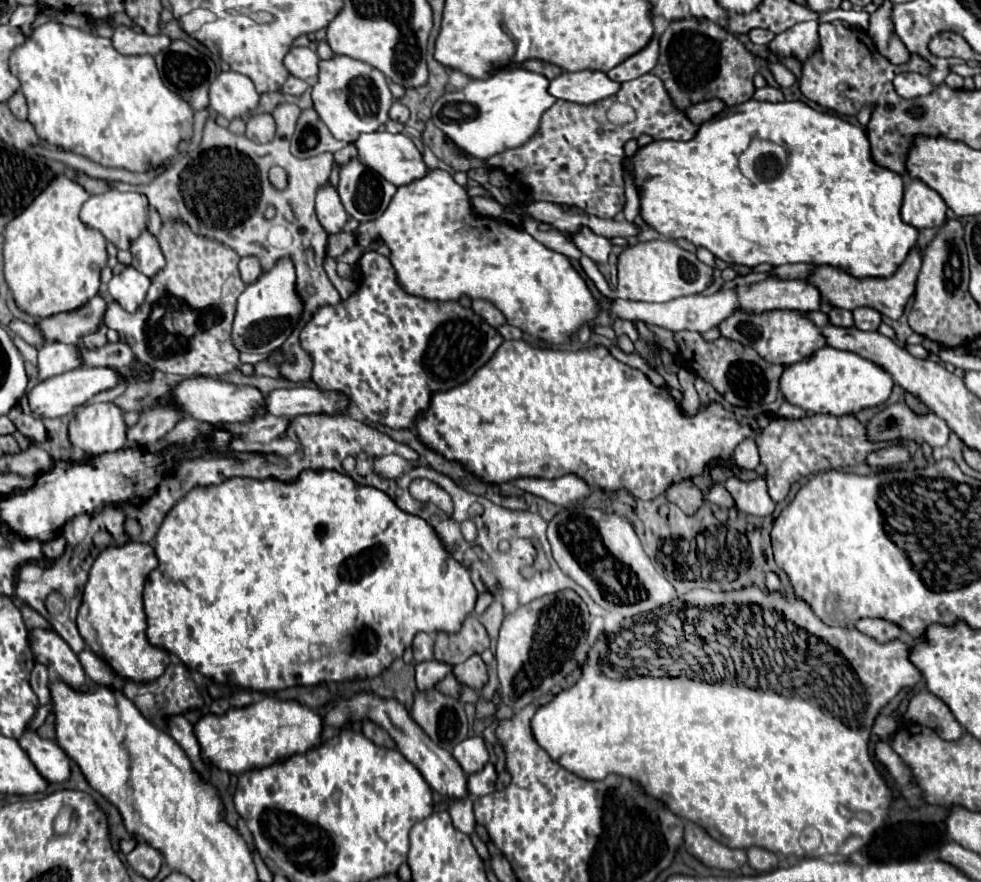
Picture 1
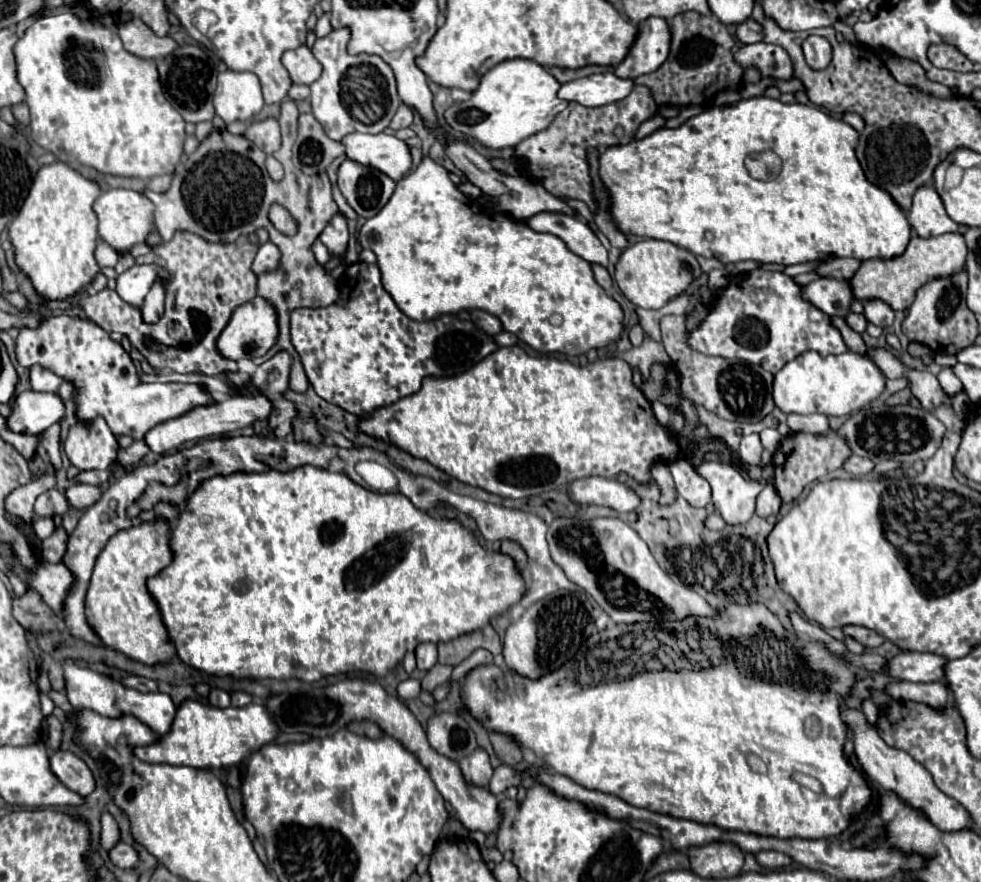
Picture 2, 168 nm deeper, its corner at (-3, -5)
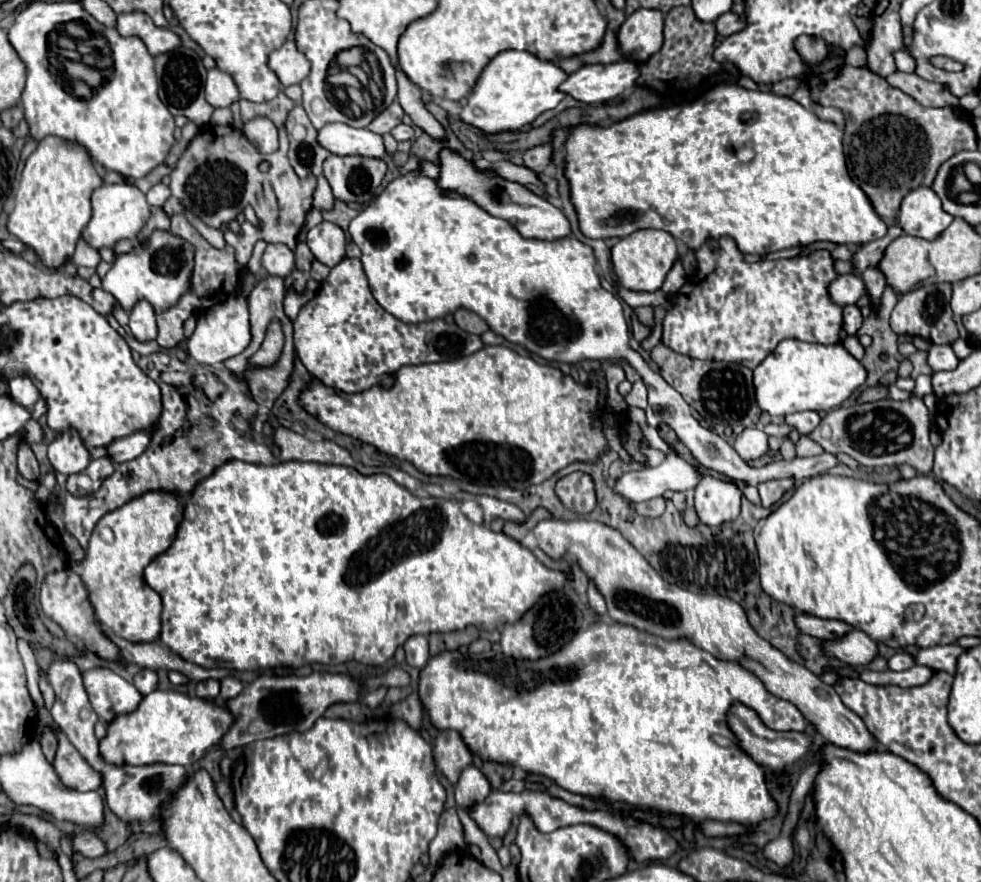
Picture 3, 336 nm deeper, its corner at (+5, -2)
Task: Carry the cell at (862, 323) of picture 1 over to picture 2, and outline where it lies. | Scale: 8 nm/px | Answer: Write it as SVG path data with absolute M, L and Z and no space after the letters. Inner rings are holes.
M870 299L864 303L864 315L870 323L886 329L892 325L894 321L894 311L888 303L884 303L882 299Z

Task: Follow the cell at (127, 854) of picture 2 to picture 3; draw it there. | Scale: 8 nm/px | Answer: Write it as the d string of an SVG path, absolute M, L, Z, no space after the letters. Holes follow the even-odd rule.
M78 828L76 830L76 838L72 840L72 846L76 848L76 852L80 852L86 858L100 858L108 852L102 838L88 828Z

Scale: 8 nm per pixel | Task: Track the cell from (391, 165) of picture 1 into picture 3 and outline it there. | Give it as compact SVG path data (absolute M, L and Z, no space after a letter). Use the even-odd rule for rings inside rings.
M326 124L318 130L318 142L338 156L366 156L384 160L388 156L384 140L368 128L352 128L346 124Z

